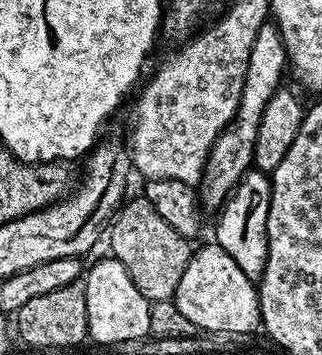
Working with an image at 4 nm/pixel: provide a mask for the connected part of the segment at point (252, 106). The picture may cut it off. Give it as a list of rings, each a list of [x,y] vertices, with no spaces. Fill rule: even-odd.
[[[274,23],[263,25],[261,31],[257,31],[257,39],[253,39],[253,51],[249,51],[249,67],[245,71],[243,94],[239,100],[239,109],[235,112],[235,119],[215,141],[215,146],[207,156],[207,162],[203,168],[203,178],[197,186],[199,203],[204,210],[222,210],[227,204],[227,198],[234,193],[235,186],[252,168],[257,127],[261,123],[265,103],[269,103],[275,90],[280,88],[282,81],[279,80],[282,79],[283,73],[285,77],[287,68],[287,52],[278,27]]]

